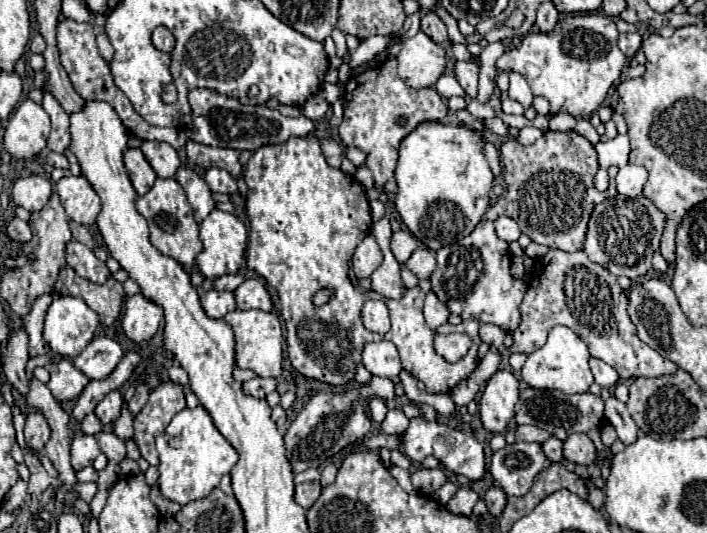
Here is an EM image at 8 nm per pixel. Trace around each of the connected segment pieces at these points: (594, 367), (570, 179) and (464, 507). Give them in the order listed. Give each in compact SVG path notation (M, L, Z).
M590 358L590 370L594 374L594 382L600 388L612 388L620 380L618 372L612 366L608 366L606 362L598 360L598 358Z
M548 130L530 146L520 144L516 138L510 136L500 146L500 160L506 194L502 194L498 202L488 208L486 218L496 220L498 216L510 216L518 222L522 234L526 234L532 242L564 252L582 250L592 208L598 202L616 196L614 178L618 168L608 168L610 188L606 192L598 192L592 186L592 178L598 172L598 154L594 146L574 130Z
M458 488L458 492L456 492L454 498L446 504L446 508L448 508L452 514L470 516L476 502L478 502L478 494L476 494L472 488Z

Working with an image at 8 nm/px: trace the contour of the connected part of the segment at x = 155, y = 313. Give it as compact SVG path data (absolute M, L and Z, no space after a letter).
M134 294L124 302L122 328L124 334L134 342L150 340L158 332L162 318L162 308L146 300L142 294Z

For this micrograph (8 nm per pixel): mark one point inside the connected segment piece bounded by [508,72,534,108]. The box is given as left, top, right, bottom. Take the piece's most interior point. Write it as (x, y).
(519, 90)

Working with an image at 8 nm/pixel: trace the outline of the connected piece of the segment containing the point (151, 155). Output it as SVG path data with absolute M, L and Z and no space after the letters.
M144 142L140 150L160 178L172 178L180 168L180 158L176 150L166 142Z

